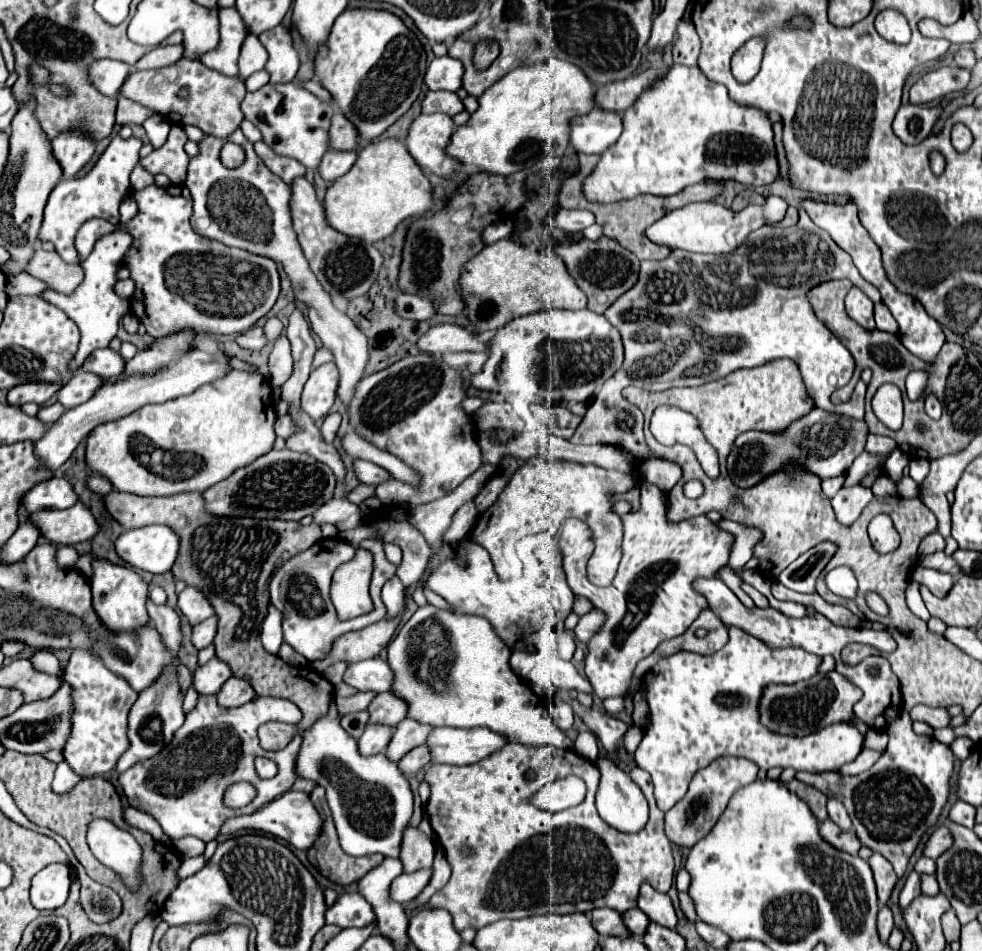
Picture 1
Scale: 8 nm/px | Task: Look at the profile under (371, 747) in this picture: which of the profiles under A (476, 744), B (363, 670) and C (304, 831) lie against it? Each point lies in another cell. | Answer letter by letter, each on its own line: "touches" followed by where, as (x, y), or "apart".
A: apart
B: apart
C: apart

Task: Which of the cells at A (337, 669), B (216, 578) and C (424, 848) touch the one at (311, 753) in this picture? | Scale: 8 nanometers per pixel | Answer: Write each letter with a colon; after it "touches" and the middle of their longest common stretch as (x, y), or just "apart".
A: apart
B: touches (318, 718)
C: touches (401, 841)

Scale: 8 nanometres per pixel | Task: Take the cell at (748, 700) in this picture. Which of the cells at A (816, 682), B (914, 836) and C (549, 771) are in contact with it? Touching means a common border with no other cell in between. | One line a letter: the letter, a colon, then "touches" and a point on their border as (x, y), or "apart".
A: touches (806, 734)
B: touches (817, 773)
C: touches (653, 787)

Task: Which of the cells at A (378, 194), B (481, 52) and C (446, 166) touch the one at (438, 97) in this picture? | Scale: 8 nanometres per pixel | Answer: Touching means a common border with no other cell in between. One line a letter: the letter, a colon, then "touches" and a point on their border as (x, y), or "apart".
A: apart
B: apart
C: touches (438, 112)

